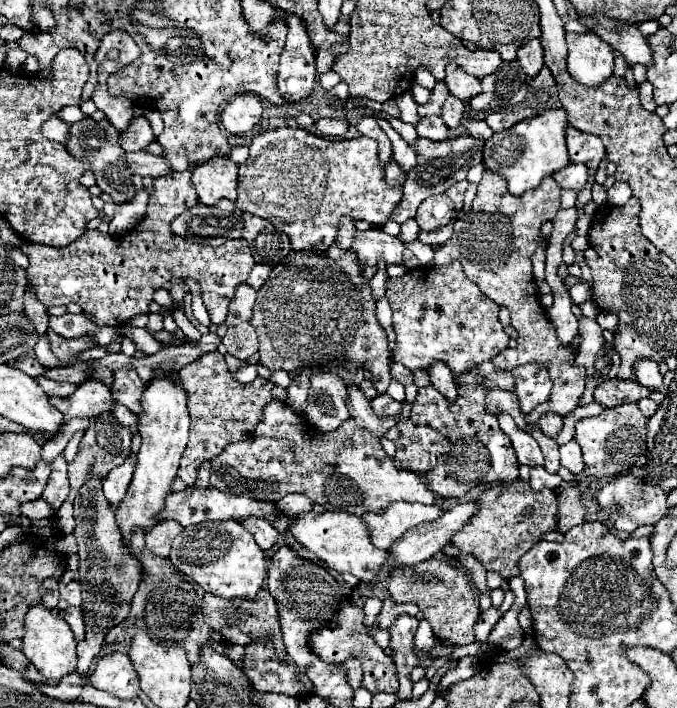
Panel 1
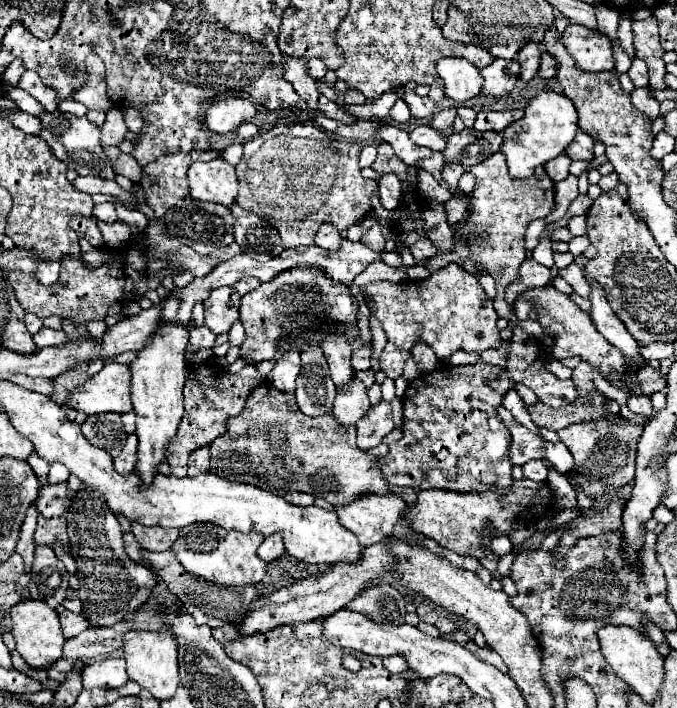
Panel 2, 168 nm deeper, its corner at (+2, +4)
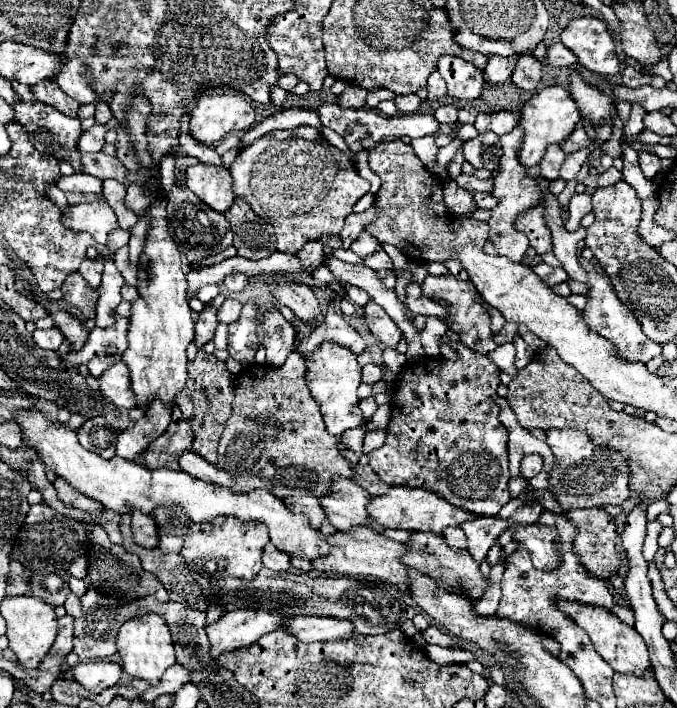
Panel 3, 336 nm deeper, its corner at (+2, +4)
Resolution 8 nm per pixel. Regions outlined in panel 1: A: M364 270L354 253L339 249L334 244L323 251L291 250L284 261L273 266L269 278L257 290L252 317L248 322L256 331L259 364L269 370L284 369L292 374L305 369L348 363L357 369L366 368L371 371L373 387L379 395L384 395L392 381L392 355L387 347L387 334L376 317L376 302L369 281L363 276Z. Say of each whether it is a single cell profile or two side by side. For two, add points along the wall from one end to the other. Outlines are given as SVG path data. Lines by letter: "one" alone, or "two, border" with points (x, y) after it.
A: one

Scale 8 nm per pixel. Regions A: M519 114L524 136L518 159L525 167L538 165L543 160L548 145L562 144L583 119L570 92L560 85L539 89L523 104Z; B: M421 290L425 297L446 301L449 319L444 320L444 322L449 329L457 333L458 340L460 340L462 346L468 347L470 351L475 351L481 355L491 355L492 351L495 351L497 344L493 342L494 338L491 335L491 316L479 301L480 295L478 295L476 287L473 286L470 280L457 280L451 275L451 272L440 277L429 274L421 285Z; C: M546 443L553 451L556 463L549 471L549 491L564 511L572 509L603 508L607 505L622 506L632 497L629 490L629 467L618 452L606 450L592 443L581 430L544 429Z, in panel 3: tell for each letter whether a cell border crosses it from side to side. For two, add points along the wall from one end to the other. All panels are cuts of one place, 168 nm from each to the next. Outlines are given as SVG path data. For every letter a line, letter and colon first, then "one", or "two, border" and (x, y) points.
A: one
B: one
C: one

